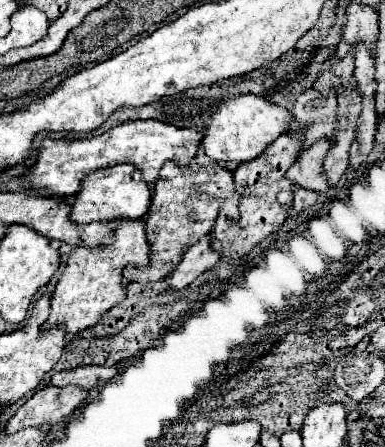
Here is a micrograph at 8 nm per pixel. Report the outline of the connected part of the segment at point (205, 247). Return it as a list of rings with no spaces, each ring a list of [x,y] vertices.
[[[211,232],[205,234],[203,240],[199,240],[197,244],[193,244],[185,254],[183,254],[183,260],[177,264],[175,272],[171,274],[171,284],[169,288],[175,288],[175,290],[181,290],[185,286],[189,286],[201,272],[213,268],[221,254],[217,250],[211,248]]]

